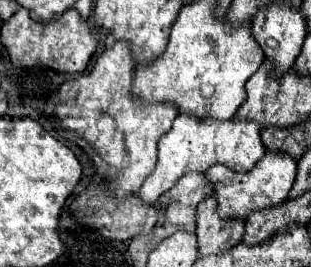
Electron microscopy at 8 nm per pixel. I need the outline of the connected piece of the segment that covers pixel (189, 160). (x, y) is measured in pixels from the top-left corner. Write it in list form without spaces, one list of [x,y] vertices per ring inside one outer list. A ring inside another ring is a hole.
[[[179,115],[173,121],[171,131],[159,139],[159,159],[155,171],[145,179],[139,189],[139,199],[143,205],[153,205],[161,193],[171,189],[185,173],[197,171],[205,173],[209,167],[221,163],[233,171],[249,171],[265,155],[261,143],[261,127],[255,121],[201,121],[193,115]]]

